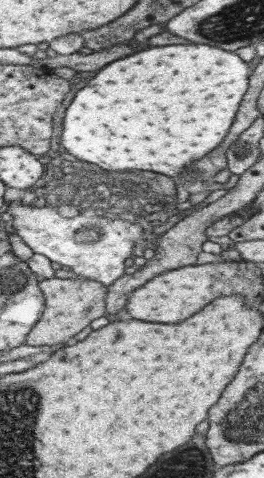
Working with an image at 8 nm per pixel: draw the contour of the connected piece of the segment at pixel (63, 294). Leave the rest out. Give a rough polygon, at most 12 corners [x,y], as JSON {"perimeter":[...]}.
{"perimeter":[[38,278],[45,306],[24,344],[59,347],[105,311],[107,287]]}

